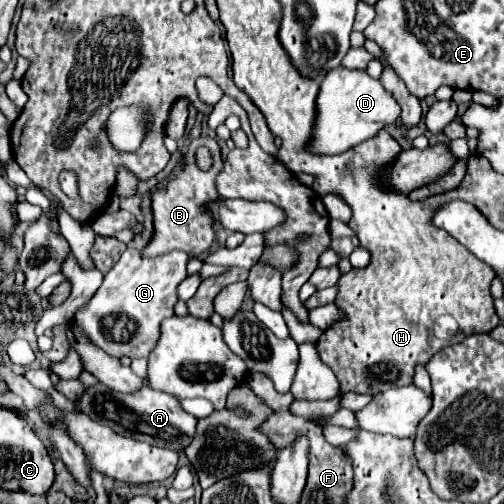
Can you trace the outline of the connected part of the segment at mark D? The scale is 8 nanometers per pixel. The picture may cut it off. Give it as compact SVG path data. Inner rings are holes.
M336 67L320 83L312 141L308 141L306 147L310 153L318 155L344 153L350 147L374 137L384 125L394 123L398 115L400 115L400 105L394 101L394 97L388 91L384 91L378 79L372 79L366 71Z

